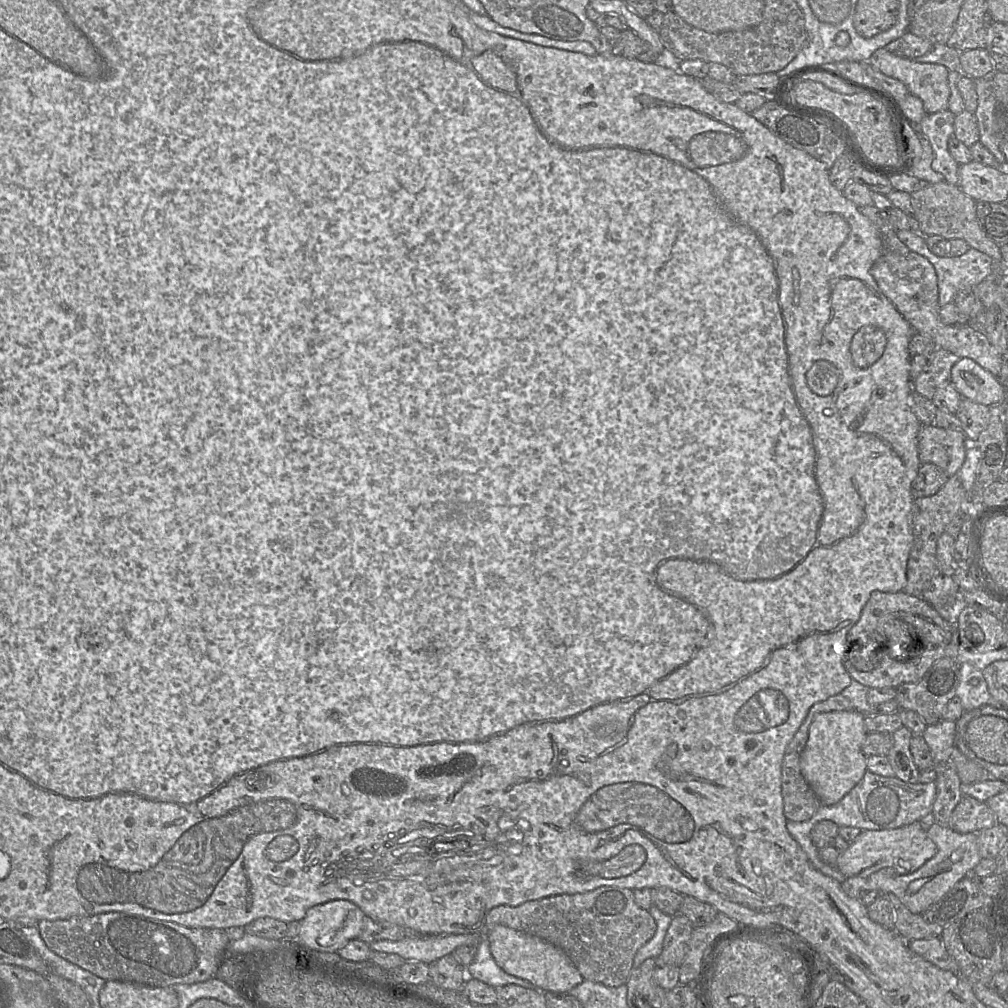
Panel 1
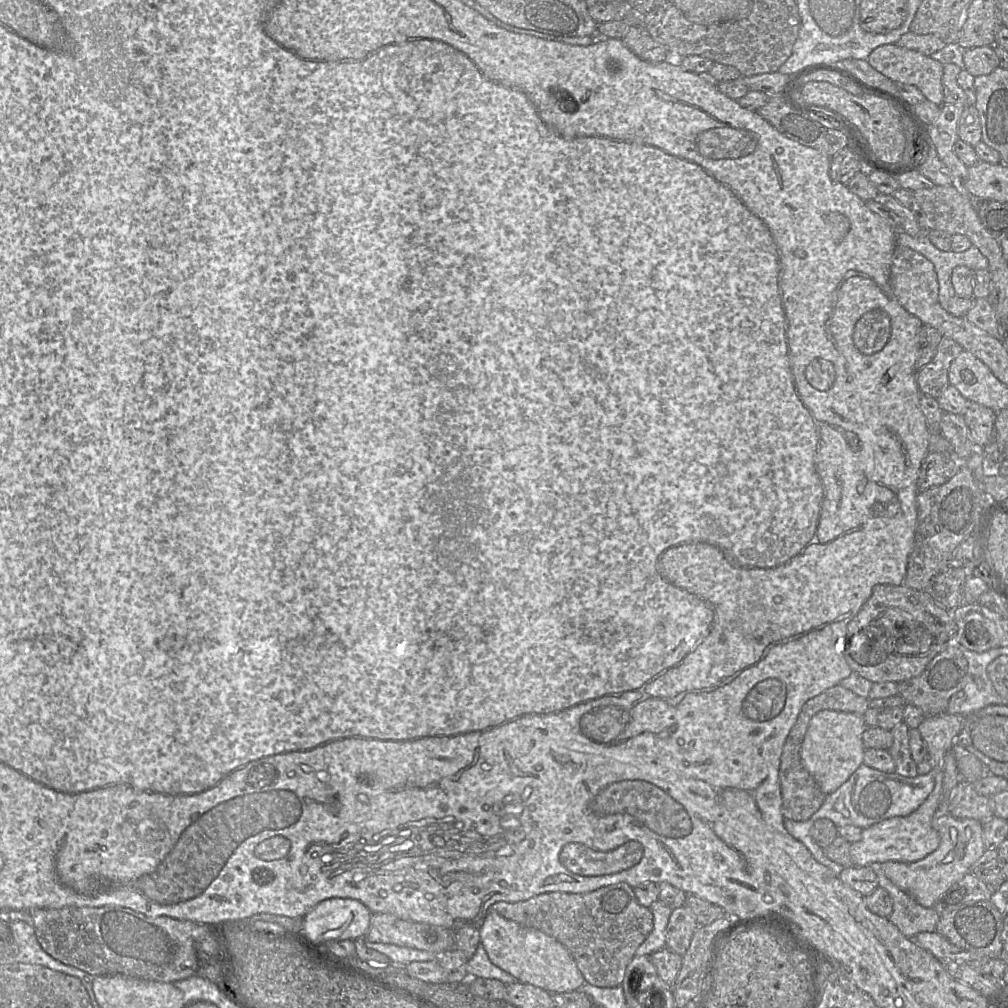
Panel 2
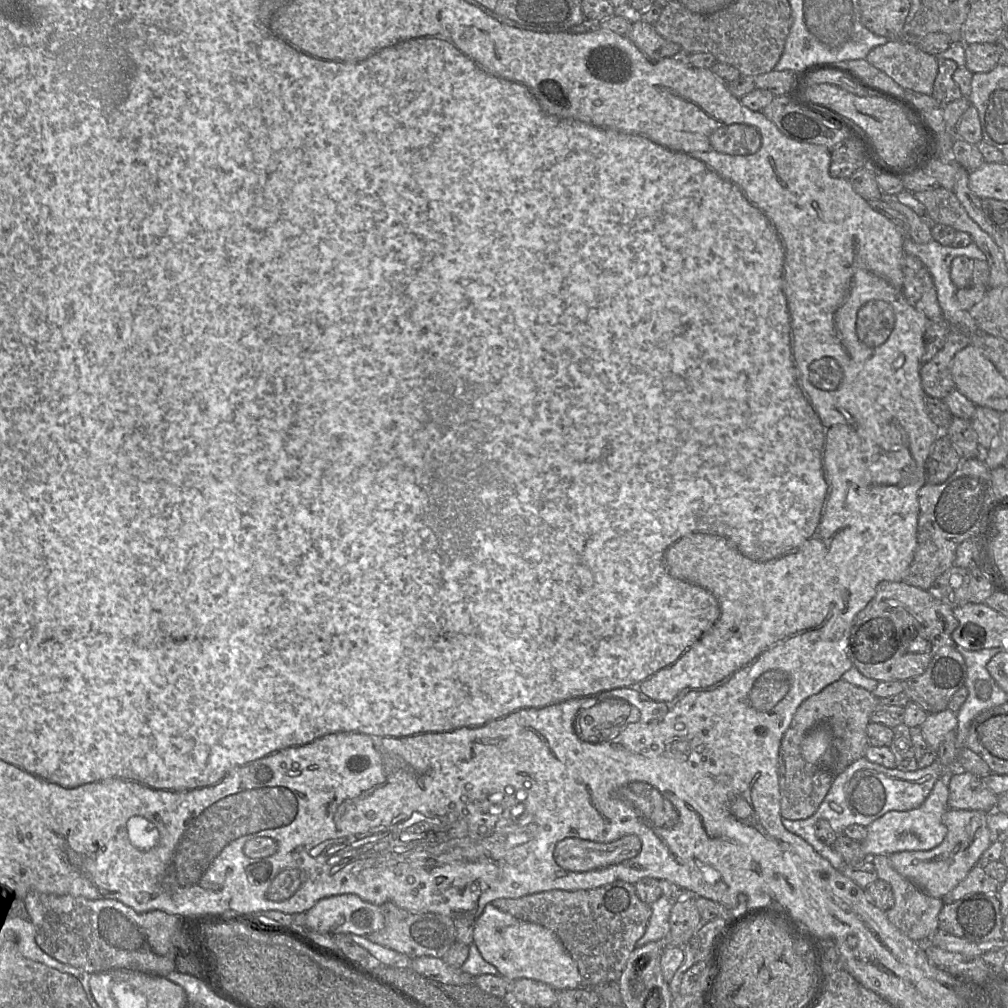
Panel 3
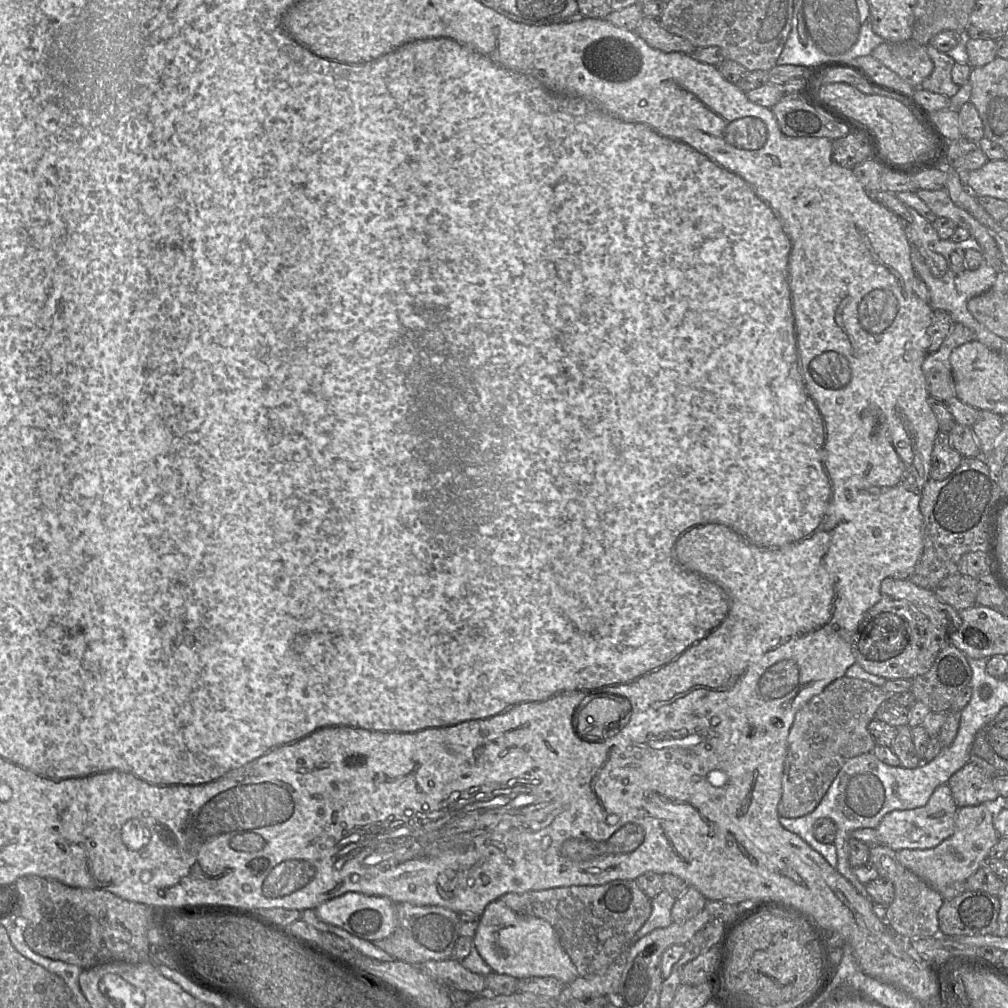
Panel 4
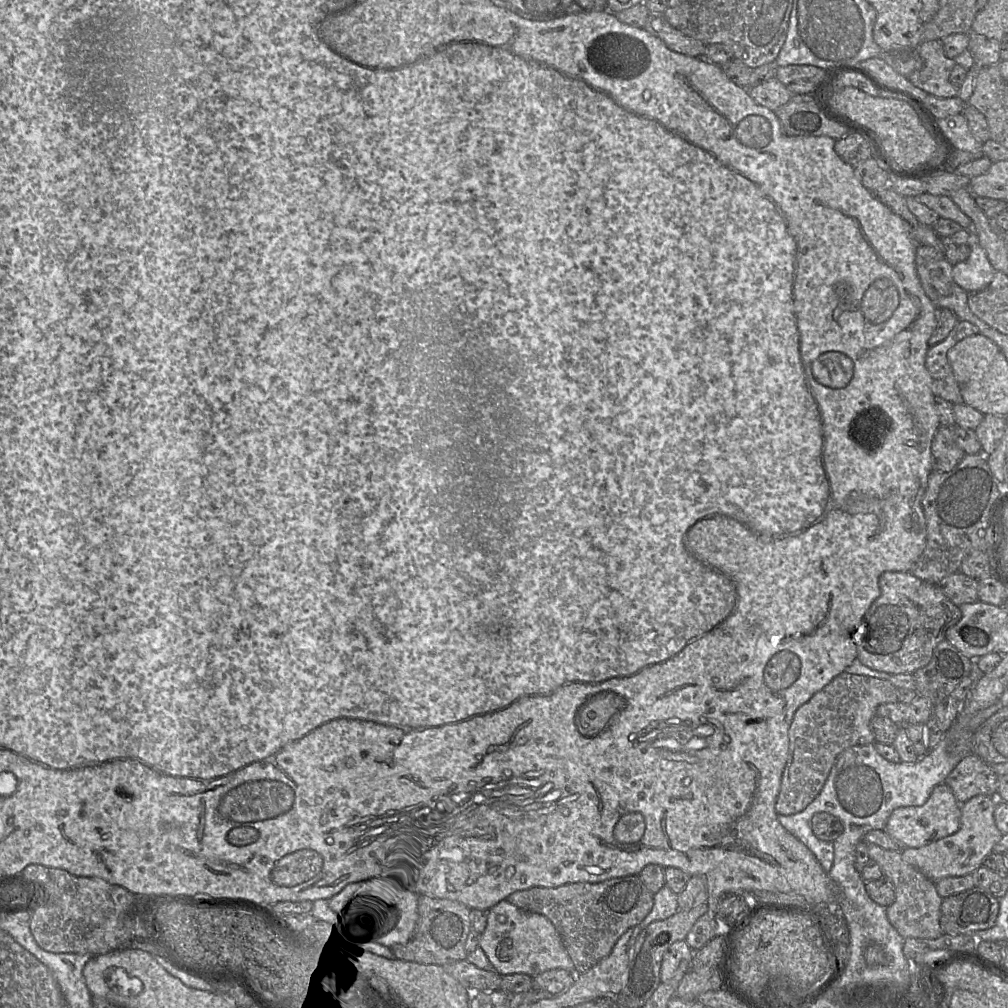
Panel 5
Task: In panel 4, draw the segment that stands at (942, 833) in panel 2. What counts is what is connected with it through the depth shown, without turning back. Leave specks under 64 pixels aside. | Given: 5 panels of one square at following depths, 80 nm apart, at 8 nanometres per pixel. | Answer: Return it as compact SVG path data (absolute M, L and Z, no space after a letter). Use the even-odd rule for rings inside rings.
M980 804L958 808L954 833L950 837L931 849L895 851L897 860L938 892L955 882L965 882L981 867L991 848L1000 839L993 825L996 807L992 804Z

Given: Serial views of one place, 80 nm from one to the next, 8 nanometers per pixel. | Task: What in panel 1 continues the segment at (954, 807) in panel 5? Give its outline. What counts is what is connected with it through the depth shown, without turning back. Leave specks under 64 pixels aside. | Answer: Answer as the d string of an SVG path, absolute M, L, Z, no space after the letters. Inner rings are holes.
M923 822L883 830L862 830L839 856L835 866L845 877L868 878L882 868L893 868L899 874L910 874L918 870L936 854L936 845L926 833Z

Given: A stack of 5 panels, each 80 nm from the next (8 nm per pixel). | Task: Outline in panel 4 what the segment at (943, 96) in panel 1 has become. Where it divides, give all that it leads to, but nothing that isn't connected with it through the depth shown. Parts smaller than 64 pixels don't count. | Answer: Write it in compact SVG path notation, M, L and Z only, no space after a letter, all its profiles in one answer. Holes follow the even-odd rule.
M912 39L901 43L883 42L872 51L871 56L914 88L920 88L934 69L926 46Z

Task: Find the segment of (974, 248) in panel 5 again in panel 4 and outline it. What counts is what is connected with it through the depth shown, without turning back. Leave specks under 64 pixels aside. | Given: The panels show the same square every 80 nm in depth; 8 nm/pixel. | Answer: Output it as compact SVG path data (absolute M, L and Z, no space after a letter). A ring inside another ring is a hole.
M985 259L975 270L963 270L954 279L956 289L970 299L986 292L996 280L997 272Z

